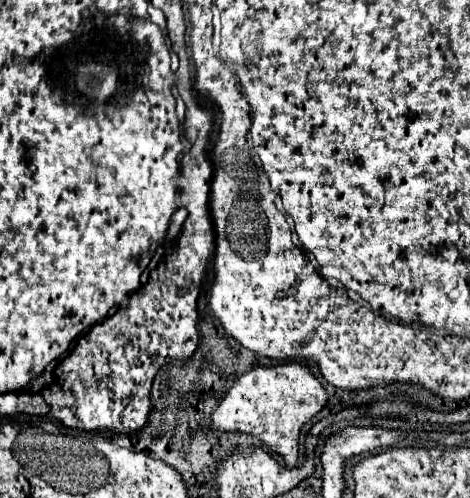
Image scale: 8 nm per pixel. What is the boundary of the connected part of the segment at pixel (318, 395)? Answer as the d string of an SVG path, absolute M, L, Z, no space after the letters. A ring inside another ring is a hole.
M294 360L294 362L286 362L286 364L278 364L278 366L258 366L258 370L250 370L244 376L240 376L240 380L236 380L236 384L230 388L226 398L220 402L220 406L212 414L212 424L210 426L216 432L222 432L222 434L224 432L252 434L252 436L260 438L262 446L280 454L288 468L294 468L296 460L298 460L300 430L326 404L328 404L328 394L326 394L324 386L320 384L320 380L312 374L312 370L306 362L296 362Z

